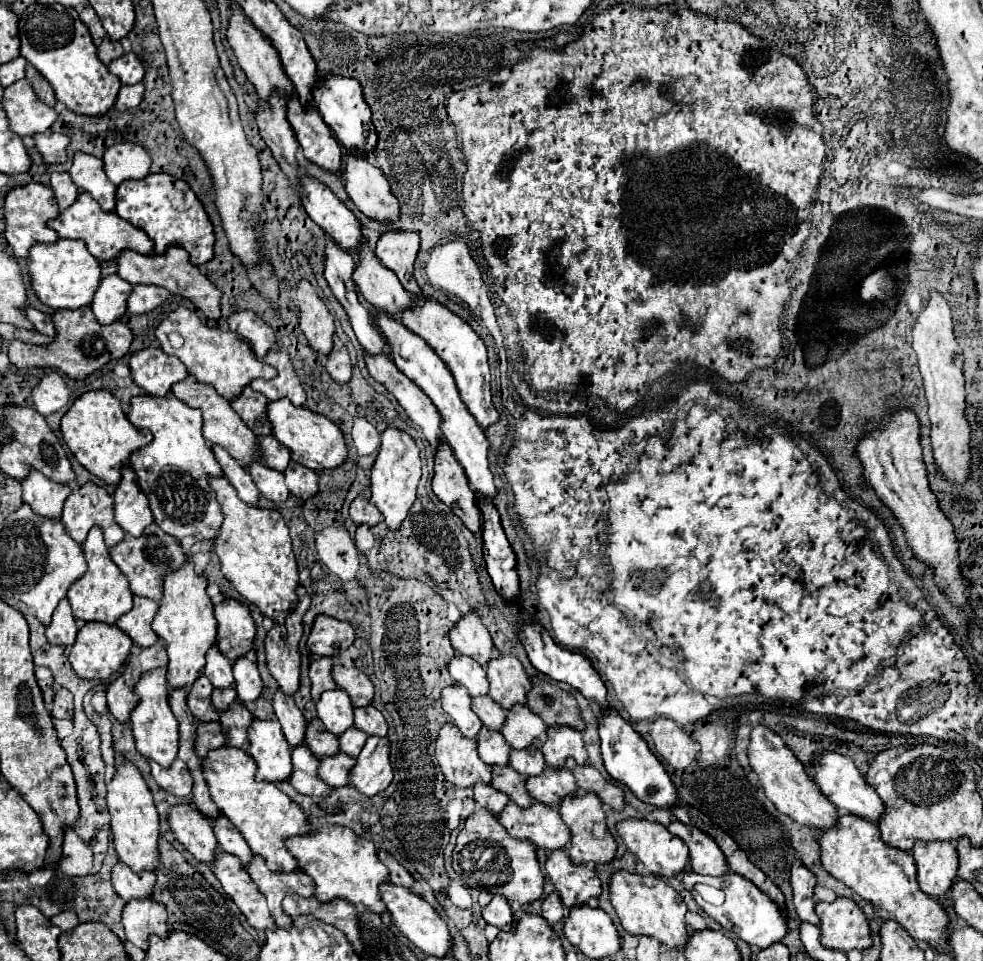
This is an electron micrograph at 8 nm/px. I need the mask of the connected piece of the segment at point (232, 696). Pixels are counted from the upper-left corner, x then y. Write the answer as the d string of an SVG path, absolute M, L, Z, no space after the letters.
M224 689L224 691L214 691L212 693L212 703L218 711L228 711L234 701L236 701L236 691L234 689Z

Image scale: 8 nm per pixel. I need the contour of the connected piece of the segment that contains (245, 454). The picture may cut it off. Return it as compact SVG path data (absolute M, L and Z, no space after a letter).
M188 375L184 381L174 383L172 393L176 399L180 399L182 403L186 403L188 407L196 407L202 409L204 415L204 437L206 441L224 447L244 469L248 469L252 463L260 461L260 449L258 449L258 437L254 435L254 431L242 421L242 417L232 409L230 401L216 395L216 389L204 385L204 383L196 383L196 379L192 379L192 375Z

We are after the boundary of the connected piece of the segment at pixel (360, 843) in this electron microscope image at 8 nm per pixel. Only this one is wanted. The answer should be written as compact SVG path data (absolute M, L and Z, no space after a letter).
M320 827L308 835L288 839L288 849L298 859L300 869L314 879L316 899L320 903L330 903L340 897L350 903L360 903L376 915L386 911L386 905L380 901L378 887L390 881L390 871L378 859L372 841L358 837L346 827Z

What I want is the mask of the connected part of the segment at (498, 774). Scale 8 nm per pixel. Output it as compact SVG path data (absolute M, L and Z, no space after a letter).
M510 765L508 767L492 767L492 787L506 793L510 801L514 801L518 807L530 807L534 799L526 791L526 779L514 771Z

